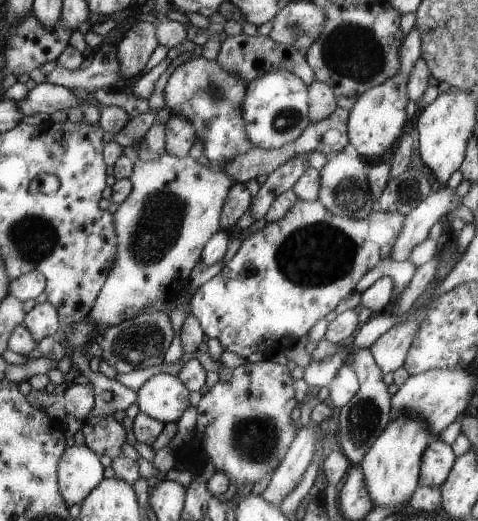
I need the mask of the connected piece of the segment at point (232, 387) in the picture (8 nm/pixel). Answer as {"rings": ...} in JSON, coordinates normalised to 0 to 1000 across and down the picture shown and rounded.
{"rings":[[[431,651],[435,676],[448,695],[458,701],[458,733],[423,760],[414,785],[408,860],[421,869],[414,893],[441,887],[454,908],[471,910],[471,916],[494,935],[510,929],[538,931],[544,923],[561,919],[567,906],[575,904],[598,879],[605,856],[617,843],[626,821],[613,810],[609,795],[621,777],[615,752],[615,727],[605,706],[571,697],[552,687],[531,699],[521,693],[504,699],[490,710],[471,706],[462,699],[462,683],[469,676],[458,653]]]}

